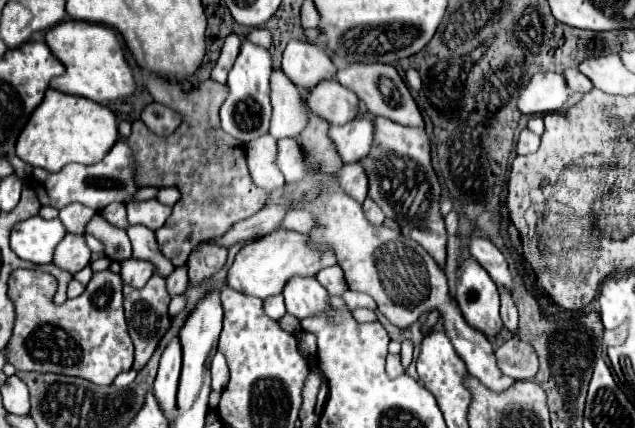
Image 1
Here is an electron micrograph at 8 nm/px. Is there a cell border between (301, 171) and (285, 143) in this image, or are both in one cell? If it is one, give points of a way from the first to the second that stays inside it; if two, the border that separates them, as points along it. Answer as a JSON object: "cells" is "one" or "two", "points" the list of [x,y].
{"cells":"one","points":[[288,161]]}

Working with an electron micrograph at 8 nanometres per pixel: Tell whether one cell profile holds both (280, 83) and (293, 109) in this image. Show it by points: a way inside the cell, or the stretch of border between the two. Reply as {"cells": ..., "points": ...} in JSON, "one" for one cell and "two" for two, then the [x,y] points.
{"cells":"one","points":[[287,96]]}

